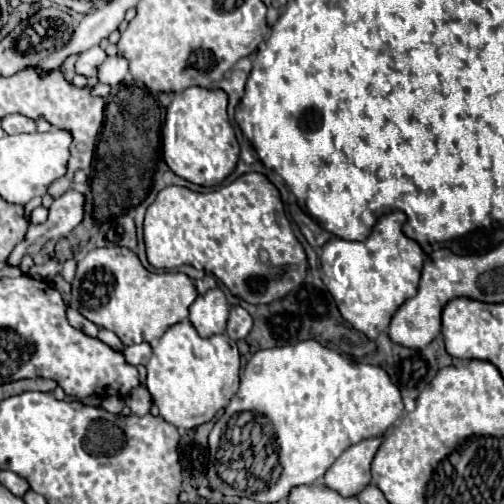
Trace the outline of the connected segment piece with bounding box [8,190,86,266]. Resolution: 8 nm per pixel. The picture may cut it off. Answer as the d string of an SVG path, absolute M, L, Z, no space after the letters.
M68 190L60 198L56 198L48 208L50 212L48 220L38 226L36 224L28 226L26 238L14 248L14 252L8 258L8 264L18 266L24 254L30 256L38 254L40 248L46 244L46 240L68 236L84 218L84 204L86 204L86 196L76 190Z

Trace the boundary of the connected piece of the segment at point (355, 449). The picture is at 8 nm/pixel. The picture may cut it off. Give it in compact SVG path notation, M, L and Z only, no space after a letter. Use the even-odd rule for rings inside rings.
M382 436L350 446L326 472L326 484L342 496L356 496L370 484L370 464L382 444Z

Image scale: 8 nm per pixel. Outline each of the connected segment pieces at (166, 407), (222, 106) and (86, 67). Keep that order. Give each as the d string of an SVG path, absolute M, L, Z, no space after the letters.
M186 320L170 326L170 330L152 344L152 350L152 358L146 366L146 386L154 404L160 408L160 416L176 428L196 428L212 420L238 392L240 354L226 334L200 338L192 322Z
M186 88L174 94L166 108L166 120L162 127L163 159L168 168L184 180L198 186L218 186L238 162L238 142L226 112L228 96L224 90Z
M92 46L90 50L82 52L76 62L76 72L84 74L86 78L92 78L98 74L98 66L106 60L106 52L100 46Z

